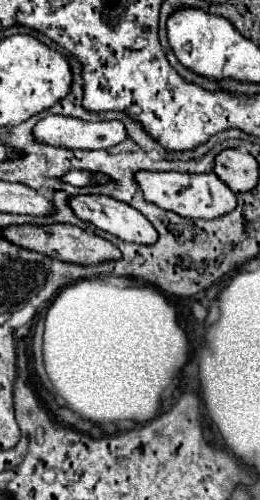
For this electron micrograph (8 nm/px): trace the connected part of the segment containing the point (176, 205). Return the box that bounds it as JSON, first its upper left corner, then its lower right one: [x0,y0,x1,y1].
[135,170,237,220]

